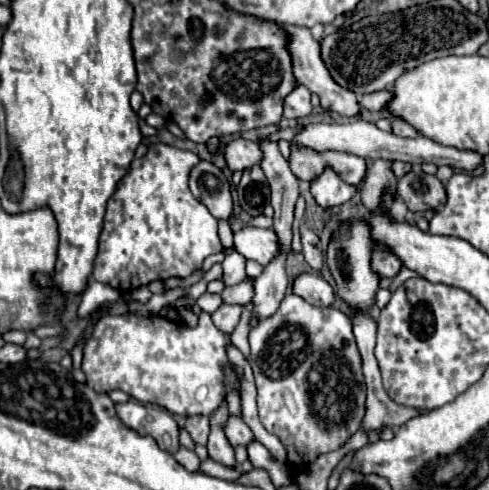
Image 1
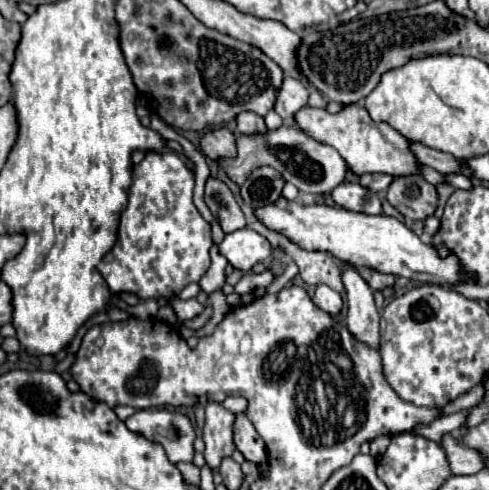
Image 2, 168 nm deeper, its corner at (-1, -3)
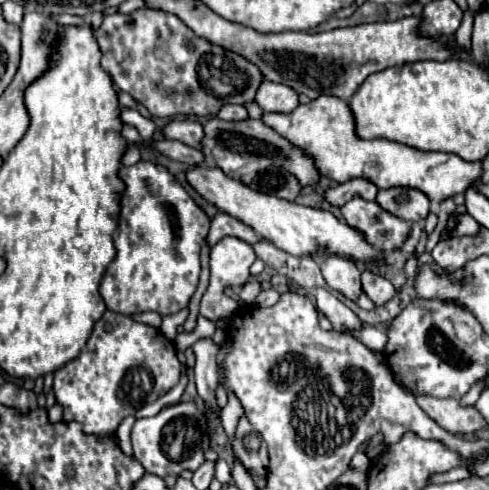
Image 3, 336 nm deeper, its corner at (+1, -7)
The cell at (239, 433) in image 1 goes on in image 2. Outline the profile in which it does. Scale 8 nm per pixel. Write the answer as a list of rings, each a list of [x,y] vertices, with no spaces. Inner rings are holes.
[[[209,401],[205,405],[203,441],[205,441],[205,461],[211,471],[217,471],[219,463],[225,457],[231,457],[231,453],[235,451],[233,421],[235,415],[227,411],[221,403]]]

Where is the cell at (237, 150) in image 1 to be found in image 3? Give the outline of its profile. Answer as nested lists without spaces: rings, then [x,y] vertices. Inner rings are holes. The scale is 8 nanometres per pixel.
[[[185,119],[185,121],[171,121],[165,129],[163,129],[165,137],[167,139],[175,139],[175,141],[181,141],[193,149],[203,149],[203,125],[197,123],[197,121],[191,121],[191,119]]]

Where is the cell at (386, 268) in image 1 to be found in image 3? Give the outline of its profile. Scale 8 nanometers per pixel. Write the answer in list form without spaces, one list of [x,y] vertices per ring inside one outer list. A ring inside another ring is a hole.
[[[363,271],[363,273],[361,273],[361,283],[363,283],[363,291],[369,295],[369,299],[371,299],[375,305],[387,303],[387,301],[397,293],[395,287],[391,285],[391,281],[387,281],[385,277],[375,275],[375,273],[371,273],[371,271]]]

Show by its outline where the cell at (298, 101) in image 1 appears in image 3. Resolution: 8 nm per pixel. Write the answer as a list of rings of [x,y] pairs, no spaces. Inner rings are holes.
[[[265,81],[265,83],[261,83],[255,101],[263,111],[285,113],[287,115],[299,105],[299,95],[291,87],[285,87],[283,83]]]

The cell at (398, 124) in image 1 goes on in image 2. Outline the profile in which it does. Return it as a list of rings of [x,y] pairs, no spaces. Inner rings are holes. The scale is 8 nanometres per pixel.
[[[411,143],[411,151],[417,155],[419,163],[427,165],[427,167],[433,167],[435,171],[443,173],[443,175],[449,175],[449,173],[459,173],[459,175],[465,175],[469,179],[473,179],[471,175],[471,169],[457,157],[453,157],[451,153],[443,153],[443,151],[435,151],[431,147],[425,147],[421,143]]]

